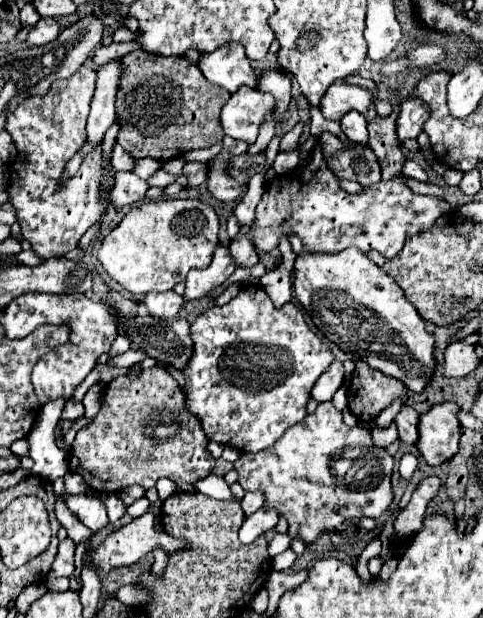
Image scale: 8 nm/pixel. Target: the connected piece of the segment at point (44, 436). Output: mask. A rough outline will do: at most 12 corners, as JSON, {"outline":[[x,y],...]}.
{"outline":[[47,403],[27,435],[31,473],[59,479],[67,453],[55,445],[59,403]]}

